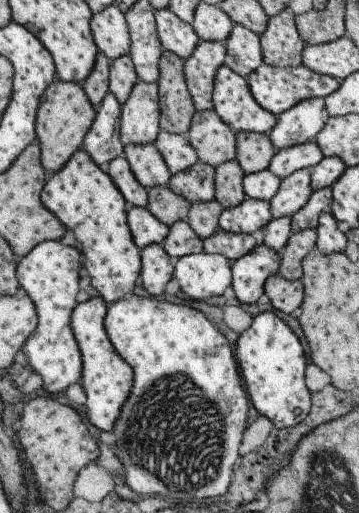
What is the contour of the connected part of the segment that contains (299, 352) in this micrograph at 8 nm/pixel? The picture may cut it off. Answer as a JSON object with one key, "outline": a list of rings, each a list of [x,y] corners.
{"outline":[[[260,312],[251,327],[237,339],[236,360],[249,391],[249,401],[261,416],[268,417],[275,428],[297,425],[309,415],[312,395],[305,384],[305,349],[287,323],[275,313]]]}

